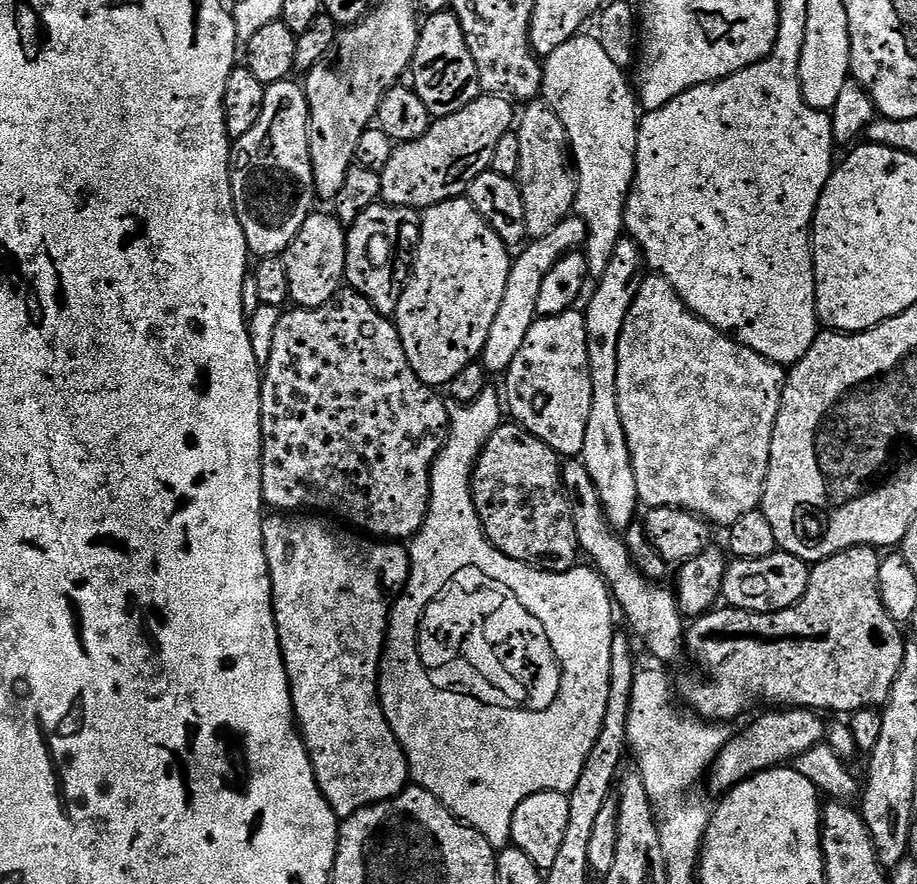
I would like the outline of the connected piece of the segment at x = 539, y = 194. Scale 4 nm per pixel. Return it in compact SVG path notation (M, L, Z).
M528 102L523 105L524 113L519 113L518 123L515 125L514 131L518 138L518 170L514 177L516 184L520 188L522 194L522 207L526 210L526 230L528 236L535 238L542 234L547 234L548 231L554 230L554 226L558 226L558 222L565 220L567 216L573 215L576 207L576 166L572 163L572 147L568 144L568 135L562 126L562 122L558 118L558 114L554 114L554 110L546 103L543 102Z

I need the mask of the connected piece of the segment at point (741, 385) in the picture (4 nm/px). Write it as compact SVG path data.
M659 274L645 275L640 282L640 293L630 306L630 314L626 314L626 326L622 326L622 338L618 342L618 414L622 414L622 430L626 430L626 442L640 504L645 509L680 508L683 512L699 516L712 526L731 526L738 522L738 518L742 518L742 514L757 511L764 498L764 483L770 466L771 438L774 436L775 422L784 401L785 373L781 365L774 364L754 350L736 343L732 337L710 326L710 322L695 316L682 302L680 295L672 289L666 277Z

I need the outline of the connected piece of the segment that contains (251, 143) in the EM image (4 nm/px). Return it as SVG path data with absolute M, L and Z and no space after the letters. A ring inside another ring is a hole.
M280 80L278 83L269 84L264 89L262 114L259 115L258 122L254 124L253 129L243 136L240 141L240 147L244 156L240 162L242 167L231 171L232 197L235 200L234 209L236 216L239 218L239 225L242 226L243 233L246 236L247 246L251 255L256 258L277 257L286 251L287 247L292 243L297 232L299 232L304 221L307 220L310 213L313 211L312 206L316 201L315 182L313 178L313 164L310 158L309 142L308 142L308 118L307 118L307 96L304 95L304 88L301 83L294 83L294 80Z

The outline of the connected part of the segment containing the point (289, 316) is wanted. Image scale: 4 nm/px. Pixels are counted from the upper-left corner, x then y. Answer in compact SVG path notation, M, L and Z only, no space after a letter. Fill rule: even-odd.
M340 290L333 296L332 300L326 302L317 308L297 307L294 312L285 311L280 317L277 329L274 330L273 345L270 347L270 356L268 364L263 365L262 379L260 381L260 421L262 422L262 494L264 495L265 505L269 509L279 510L284 514L296 514L299 508L317 508L320 512L333 512L336 516L341 516L344 520L349 520L356 528L361 528L364 532L369 532L369 537L379 538L384 542L408 542L419 532L421 525L424 524L424 518L428 513L428 499L430 496L430 478L432 477L432 464L438 458L442 450L445 438L448 437L448 404L439 396L435 387L426 385L414 374L410 362L406 358L406 350L402 346L400 331L397 330L395 323L389 317L378 314L374 306L364 296L358 295L351 290Z

